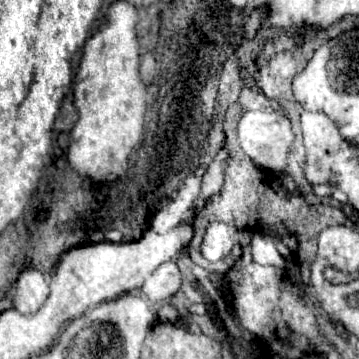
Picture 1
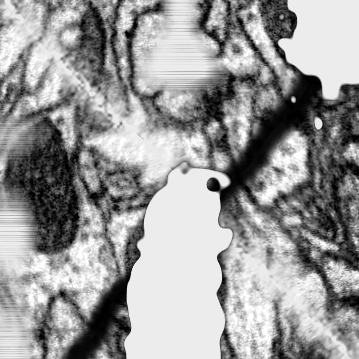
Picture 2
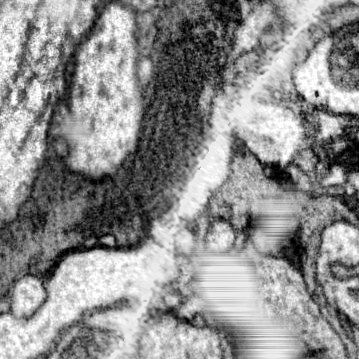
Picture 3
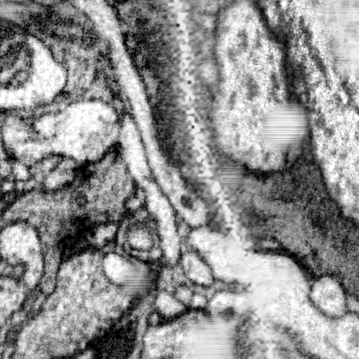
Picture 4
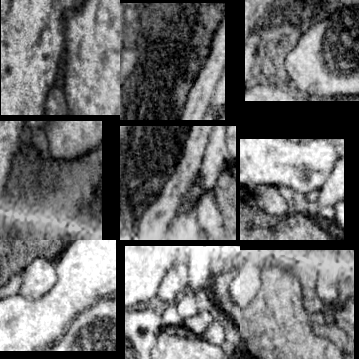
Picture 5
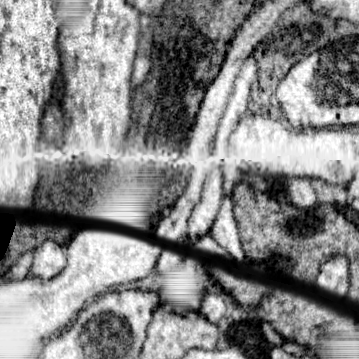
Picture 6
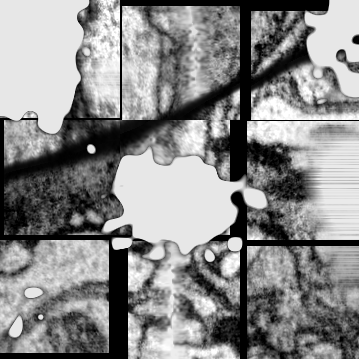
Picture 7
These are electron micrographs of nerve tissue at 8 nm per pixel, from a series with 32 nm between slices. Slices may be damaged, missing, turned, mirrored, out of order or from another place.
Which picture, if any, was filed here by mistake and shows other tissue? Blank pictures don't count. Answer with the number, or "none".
2

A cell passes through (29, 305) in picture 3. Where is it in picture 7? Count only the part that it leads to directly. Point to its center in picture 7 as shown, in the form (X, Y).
(15, 257)

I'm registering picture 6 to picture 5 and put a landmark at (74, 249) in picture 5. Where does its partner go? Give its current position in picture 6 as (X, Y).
(82, 237)

